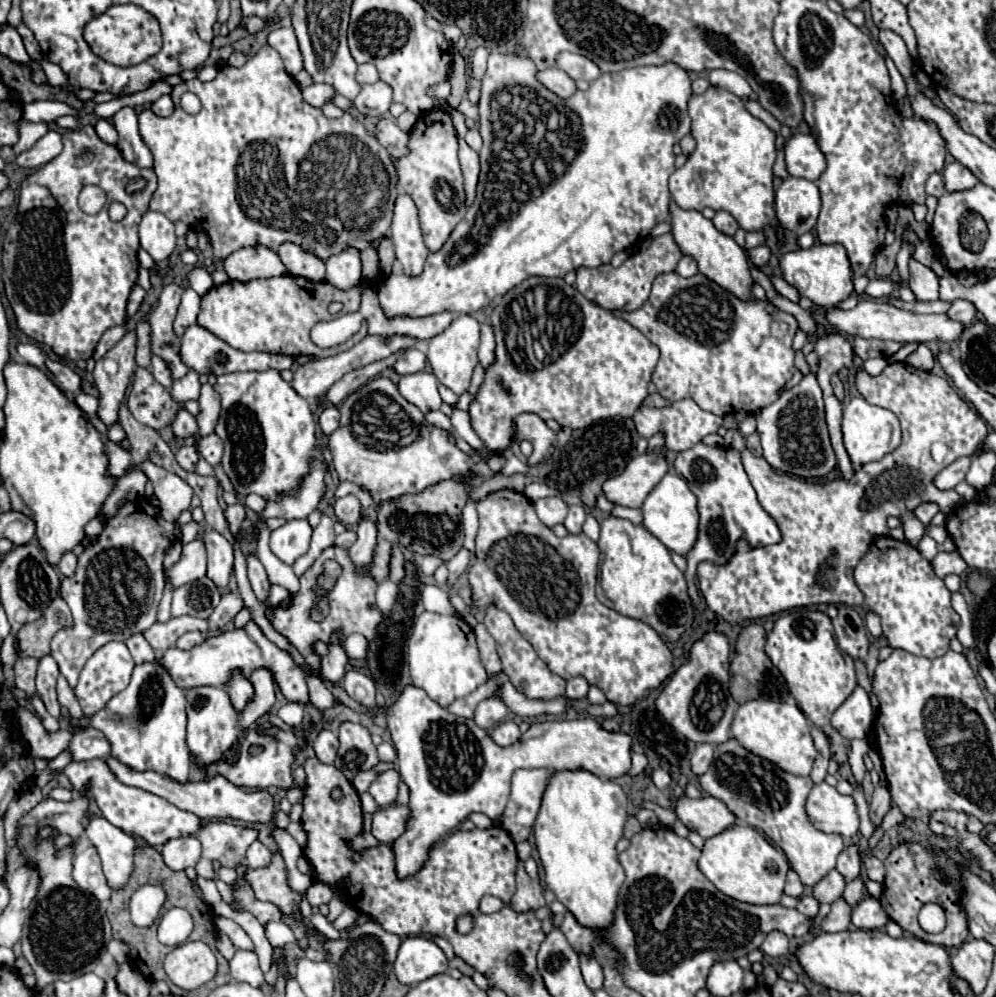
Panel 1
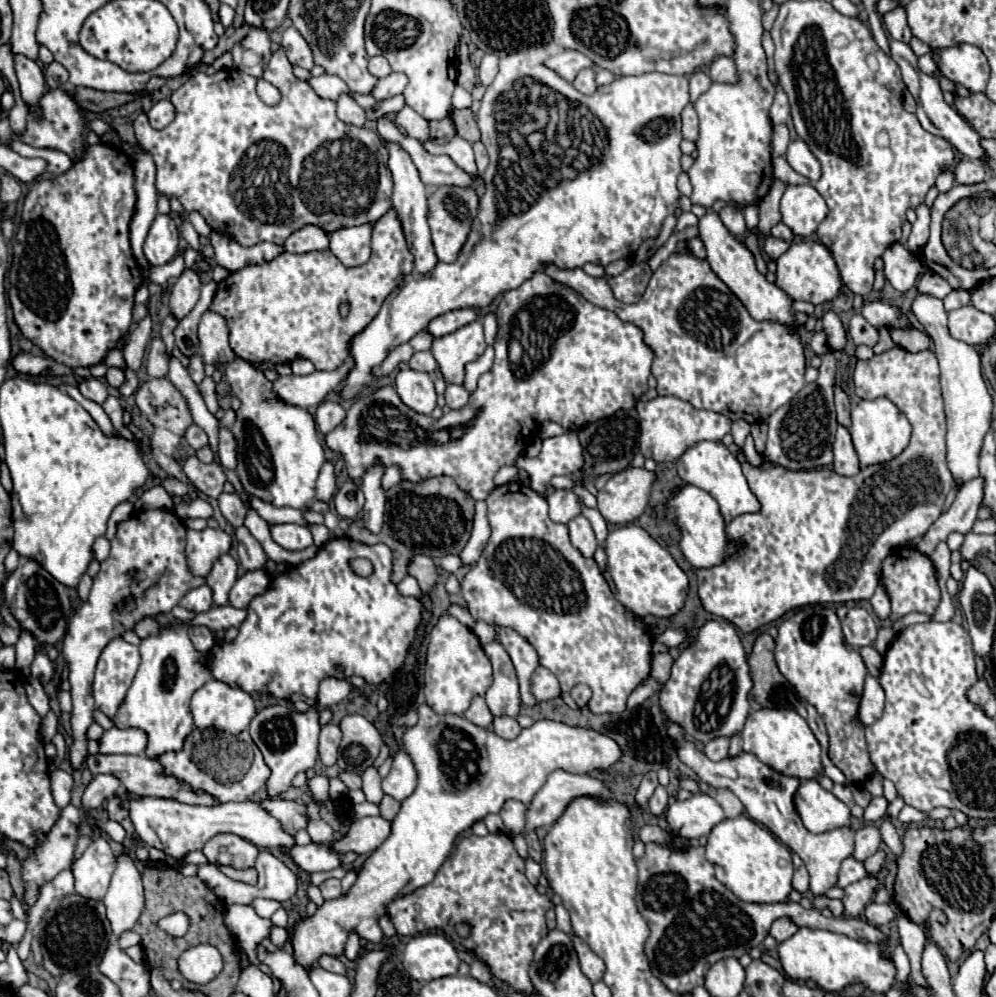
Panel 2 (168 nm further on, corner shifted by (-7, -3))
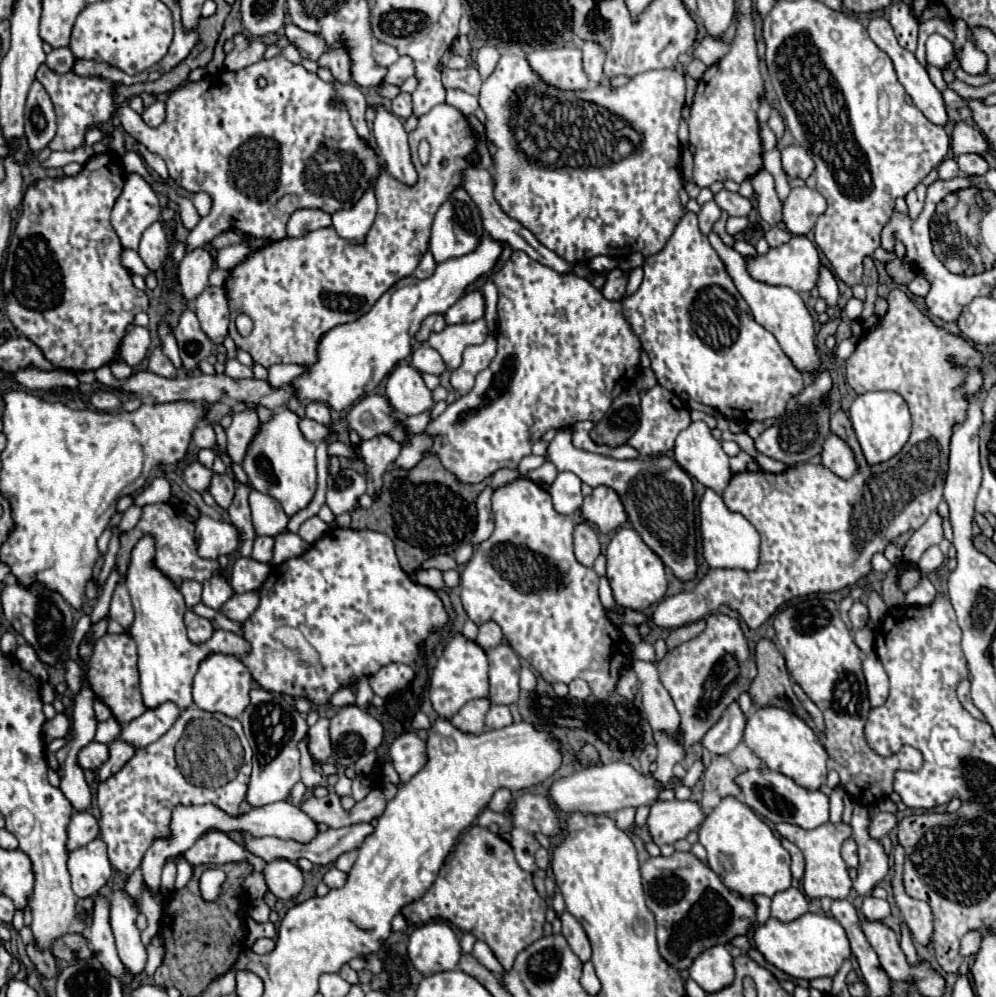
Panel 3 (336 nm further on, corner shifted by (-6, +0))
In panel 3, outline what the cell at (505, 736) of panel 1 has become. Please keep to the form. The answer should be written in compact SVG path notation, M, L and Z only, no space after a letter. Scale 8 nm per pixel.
M491 704L489 712L485 716L485 724L487 724L487 728L503 728L503 726L513 724L513 716L511 716L511 712L509 712L507 706Z

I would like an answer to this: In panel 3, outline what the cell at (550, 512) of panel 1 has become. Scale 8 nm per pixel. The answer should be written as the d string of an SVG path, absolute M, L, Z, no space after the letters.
M559 472L555 482L549 490L553 498L553 506L559 514L573 514L581 508L583 494L581 494L581 480L571 472Z

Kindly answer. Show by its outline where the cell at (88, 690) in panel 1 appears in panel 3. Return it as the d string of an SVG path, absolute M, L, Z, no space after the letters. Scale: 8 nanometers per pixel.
M103 634L93 648L89 664L89 684L93 692L111 708L113 718L119 724L129 724L141 716L147 706L139 690L139 672L137 672L137 646L129 634Z

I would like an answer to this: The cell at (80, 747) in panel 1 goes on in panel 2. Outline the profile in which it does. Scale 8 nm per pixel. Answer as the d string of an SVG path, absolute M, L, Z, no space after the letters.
M108 729L100 737L100 749L102 755L114 755L114 753L130 753L130 755L142 755L142 749L146 747L146 735L140 729Z

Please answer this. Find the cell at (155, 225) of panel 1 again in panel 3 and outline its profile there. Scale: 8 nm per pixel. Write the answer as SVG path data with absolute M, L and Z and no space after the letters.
M155 222L153 226L149 226L149 230L145 230L141 244L137 248L137 254L141 256L141 260L145 262L145 266L151 272L157 272L163 268L165 258L167 258L167 248L169 246L169 238L165 228L161 226L161 222Z

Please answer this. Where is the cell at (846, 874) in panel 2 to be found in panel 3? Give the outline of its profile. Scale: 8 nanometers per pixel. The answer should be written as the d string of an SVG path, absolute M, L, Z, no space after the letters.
M847 838L847 840L843 842L841 856L843 856L843 860L847 862L847 866L849 866L849 868L857 866L857 844L853 842L853 838Z

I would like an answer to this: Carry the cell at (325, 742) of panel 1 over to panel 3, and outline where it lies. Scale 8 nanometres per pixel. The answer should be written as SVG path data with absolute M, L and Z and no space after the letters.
M319 718L307 732L309 752L315 764L323 764L331 758L331 742L329 742L329 720Z

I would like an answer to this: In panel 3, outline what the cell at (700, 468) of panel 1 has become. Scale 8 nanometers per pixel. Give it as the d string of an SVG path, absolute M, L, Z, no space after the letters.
M701 420L697 422L691 422L685 430L679 432L679 436L675 438L675 446L673 446L673 454L675 454L675 460L697 480L701 482L703 486L715 490L717 494L723 492L723 488L729 484L733 472L729 468L729 456L723 452L721 448L721 442L713 438L709 426Z

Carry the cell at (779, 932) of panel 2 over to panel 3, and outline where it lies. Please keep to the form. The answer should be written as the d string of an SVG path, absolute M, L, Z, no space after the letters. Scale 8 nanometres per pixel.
M789 888L785 892L779 892L773 896L771 902L771 916L781 922L791 922L793 918L799 918L807 912L807 898L801 890Z

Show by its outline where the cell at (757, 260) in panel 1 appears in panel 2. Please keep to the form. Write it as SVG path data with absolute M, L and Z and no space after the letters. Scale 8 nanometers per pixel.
M766 237L766 239L764 239L764 253L766 253L766 257L772 259L772 261L776 261L784 251L788 251L788 247L790 247L790 243L778 241L776 237Z

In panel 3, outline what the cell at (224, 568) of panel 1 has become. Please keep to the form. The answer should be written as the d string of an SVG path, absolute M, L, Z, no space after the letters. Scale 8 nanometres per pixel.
M213 576L207 582L203 582L203 598L201 602L213 610L221 610L221 606L233 596L233 588L227 578Z

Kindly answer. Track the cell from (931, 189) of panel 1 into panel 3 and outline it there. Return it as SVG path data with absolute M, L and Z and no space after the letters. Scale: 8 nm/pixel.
M947 158L939 164L937 172L939 172L941 180L949 180L949 178L955 178L959 174L959 168L957 168L957 162L953 158Z

